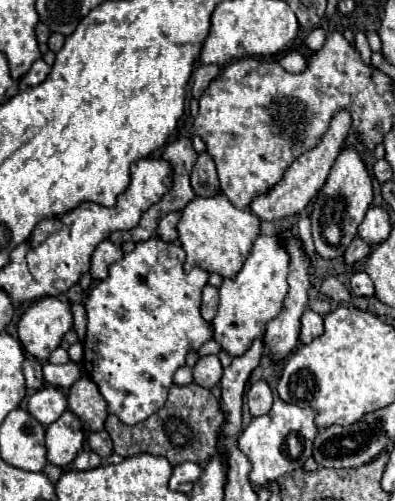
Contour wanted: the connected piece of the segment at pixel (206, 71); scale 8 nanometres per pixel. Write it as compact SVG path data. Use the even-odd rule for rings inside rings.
M210 64L210 66L200 66L196 72L194 72L194 86L192 86L192 96L198 100L200 94L204 92L204 88L210 84L210 80L214 80L220 72L220 66L216 64Z

